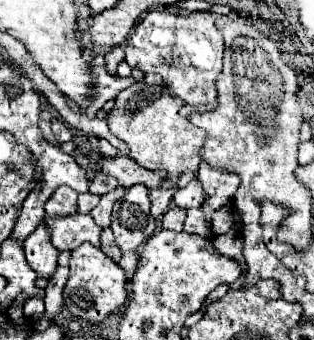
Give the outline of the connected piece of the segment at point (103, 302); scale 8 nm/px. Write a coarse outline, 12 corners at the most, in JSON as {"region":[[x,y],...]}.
{"region":[[82,243],[64,305],[100,323],[128,301],[124,271]]}

